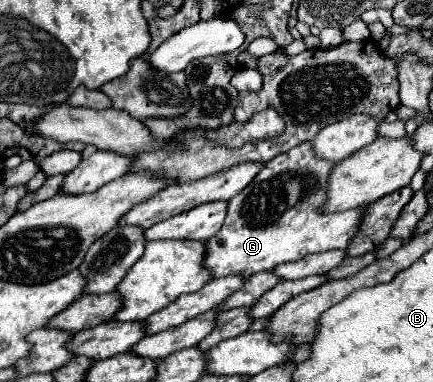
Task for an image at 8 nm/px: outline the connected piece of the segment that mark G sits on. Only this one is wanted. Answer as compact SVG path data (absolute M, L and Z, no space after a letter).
M303 142L265 162L257 180L247 184L243 192L229 200L227 218L221 230L207 240L203 264L211 276L221 278L237 274L247 278L257 272L273 270L283 262L301 260L307 254L319 254L333 248L345 250L357 232L363 208L337 214L317 212L317 208L325 202L327 176L333 166L333 162L319 160L309 142Z

